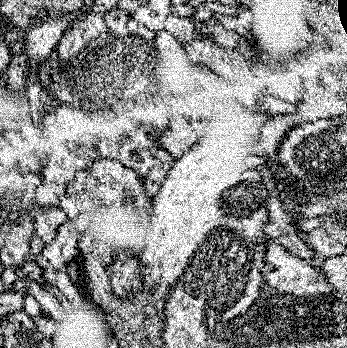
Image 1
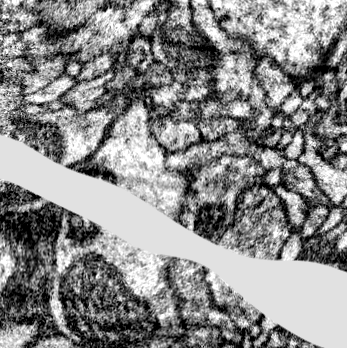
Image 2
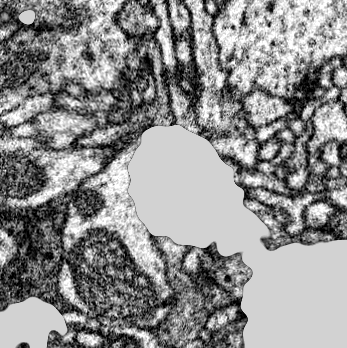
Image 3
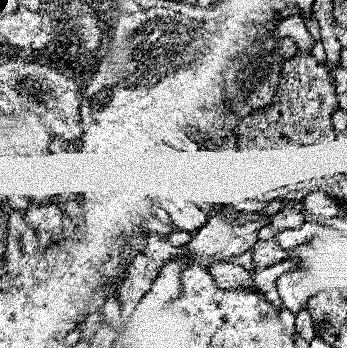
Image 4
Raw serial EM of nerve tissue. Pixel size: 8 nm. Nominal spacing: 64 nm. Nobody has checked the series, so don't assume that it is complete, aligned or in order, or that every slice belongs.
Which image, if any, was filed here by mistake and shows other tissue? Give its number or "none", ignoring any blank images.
none

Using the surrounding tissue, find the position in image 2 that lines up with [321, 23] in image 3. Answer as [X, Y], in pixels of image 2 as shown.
[339, 10]

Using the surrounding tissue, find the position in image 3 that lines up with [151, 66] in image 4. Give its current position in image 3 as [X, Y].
[111, 257]

